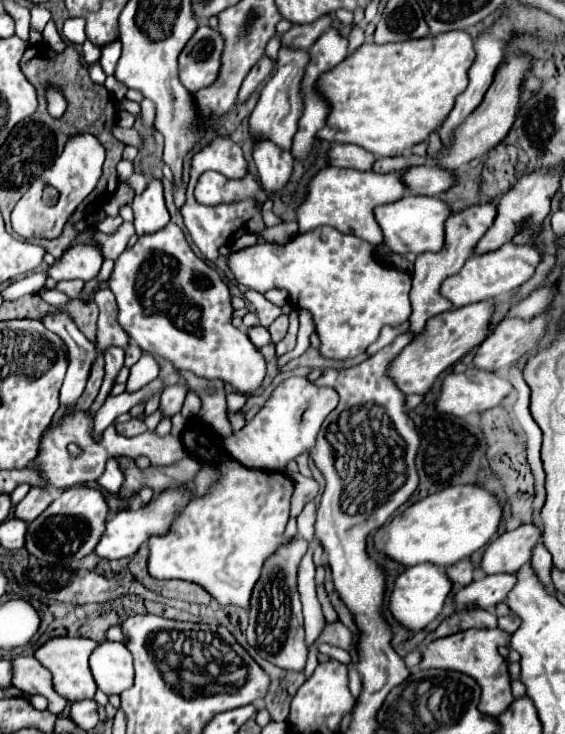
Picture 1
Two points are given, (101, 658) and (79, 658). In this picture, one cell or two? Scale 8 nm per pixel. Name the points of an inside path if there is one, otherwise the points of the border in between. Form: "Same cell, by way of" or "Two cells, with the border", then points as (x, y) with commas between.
Two cells, with the border (98, 689), (95, 679), (93, 678), (93, 673), (91, 672), (89, 660), (91, 654), (93, 654), (95, 648), (97, 648), (99, 644)

